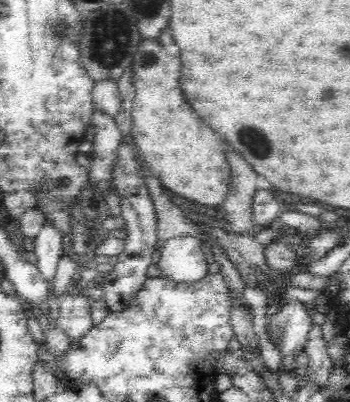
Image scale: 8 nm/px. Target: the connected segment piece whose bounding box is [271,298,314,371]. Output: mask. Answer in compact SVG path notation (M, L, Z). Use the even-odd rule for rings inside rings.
M296 298L286 301L280 308L280 312L272 318L271 326L284 326L284 342L282 353L287 357L287 366L295 368L295 357L303 351L310 336L310 330L314 326L312 314L309 314L308 305Z

